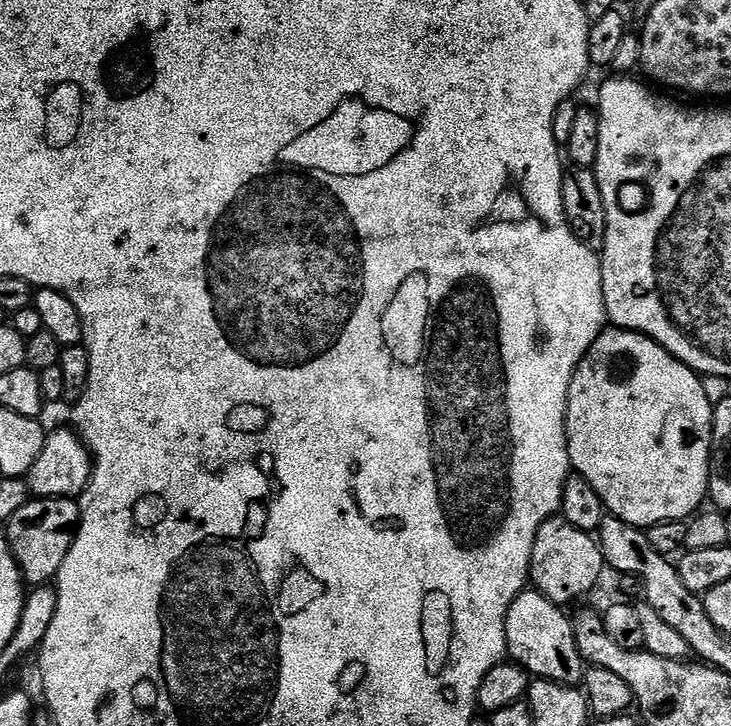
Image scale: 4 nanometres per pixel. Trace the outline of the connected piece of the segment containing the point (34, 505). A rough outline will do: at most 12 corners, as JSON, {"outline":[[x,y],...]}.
{"outline":[[30,498],[6,521],[21,577],[52,584],[79,527],[75,499]]}

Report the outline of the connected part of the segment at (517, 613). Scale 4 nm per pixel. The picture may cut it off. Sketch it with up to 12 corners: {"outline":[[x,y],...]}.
{"outline":[[540,592],[506,614],[507,655],[529,677],[576,686],[576,625]]}

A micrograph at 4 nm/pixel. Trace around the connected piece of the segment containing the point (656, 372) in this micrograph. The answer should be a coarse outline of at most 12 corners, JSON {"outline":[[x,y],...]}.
{"outline":[[605,327],[574,370],[568,456],[647,530],[709,499],[714,400]]}

